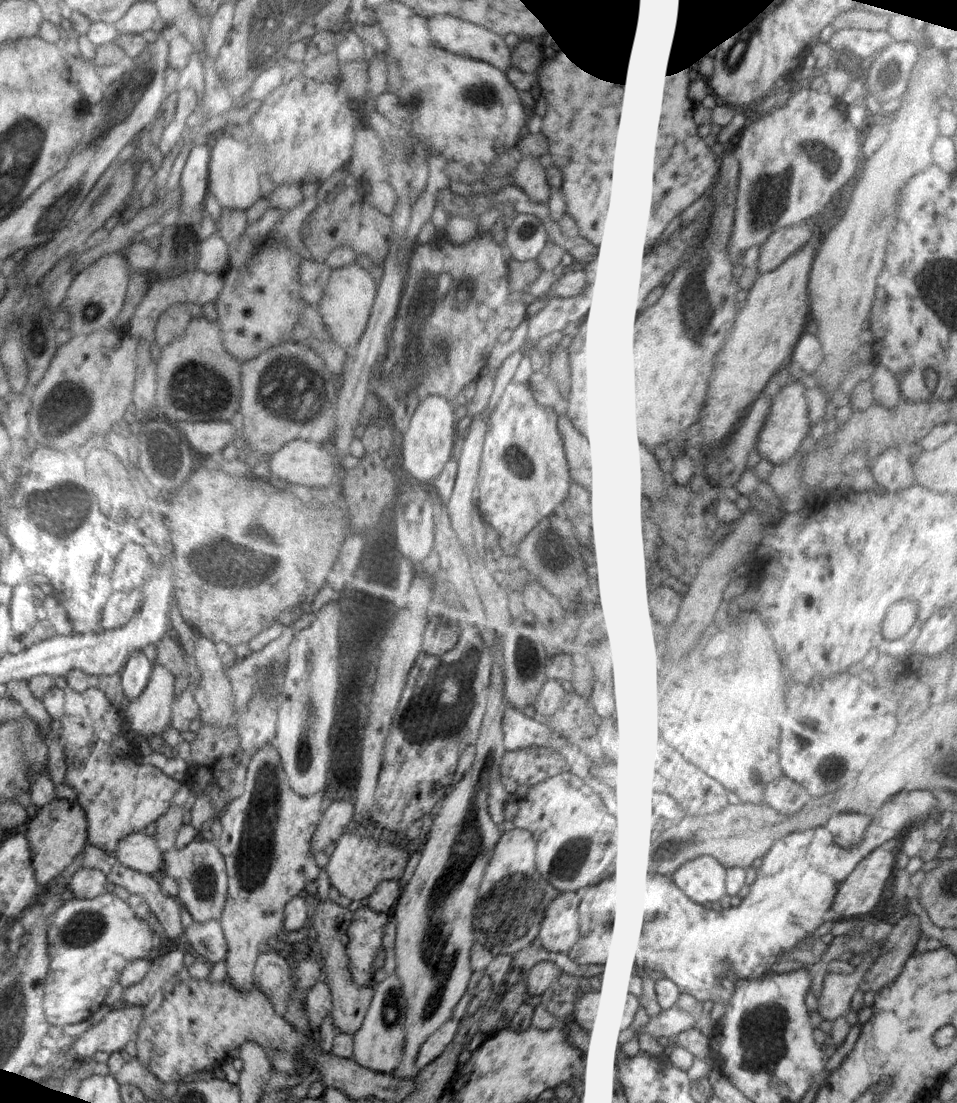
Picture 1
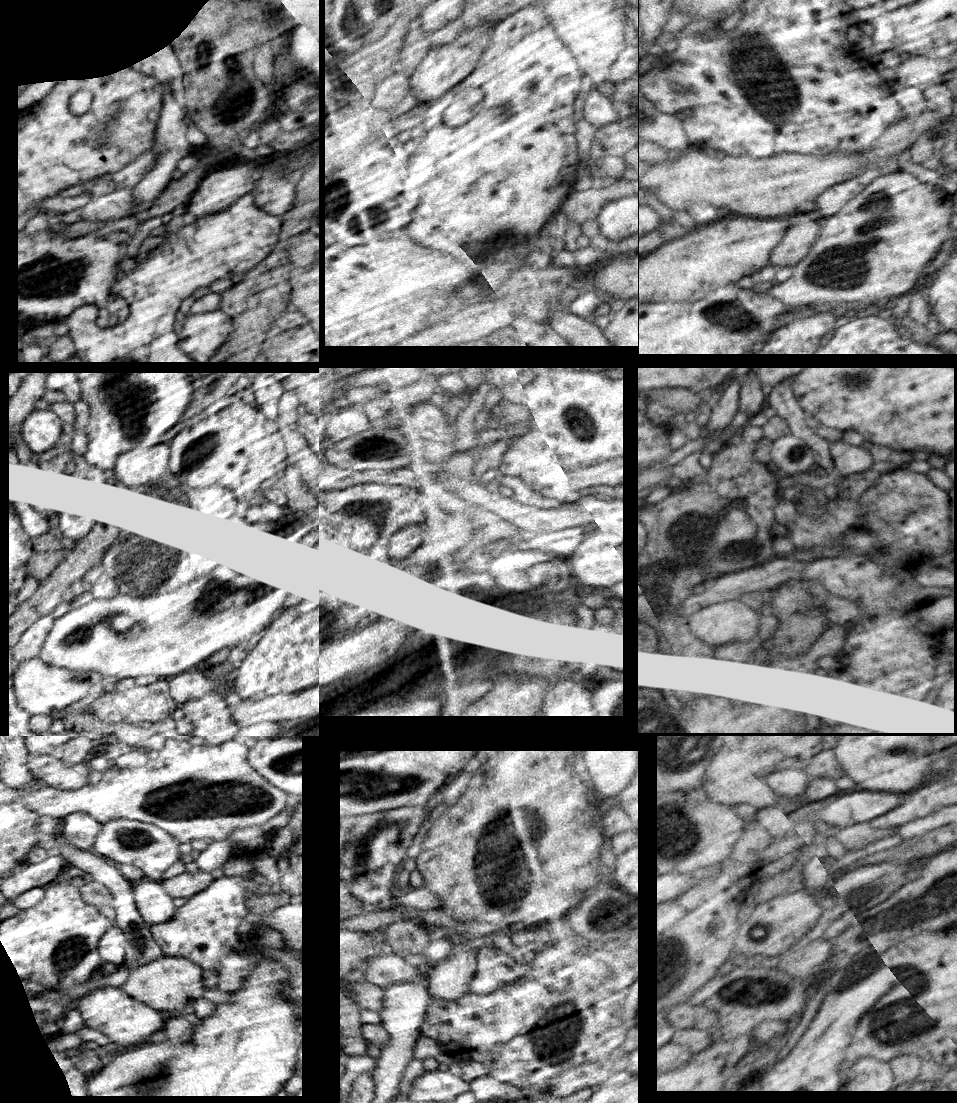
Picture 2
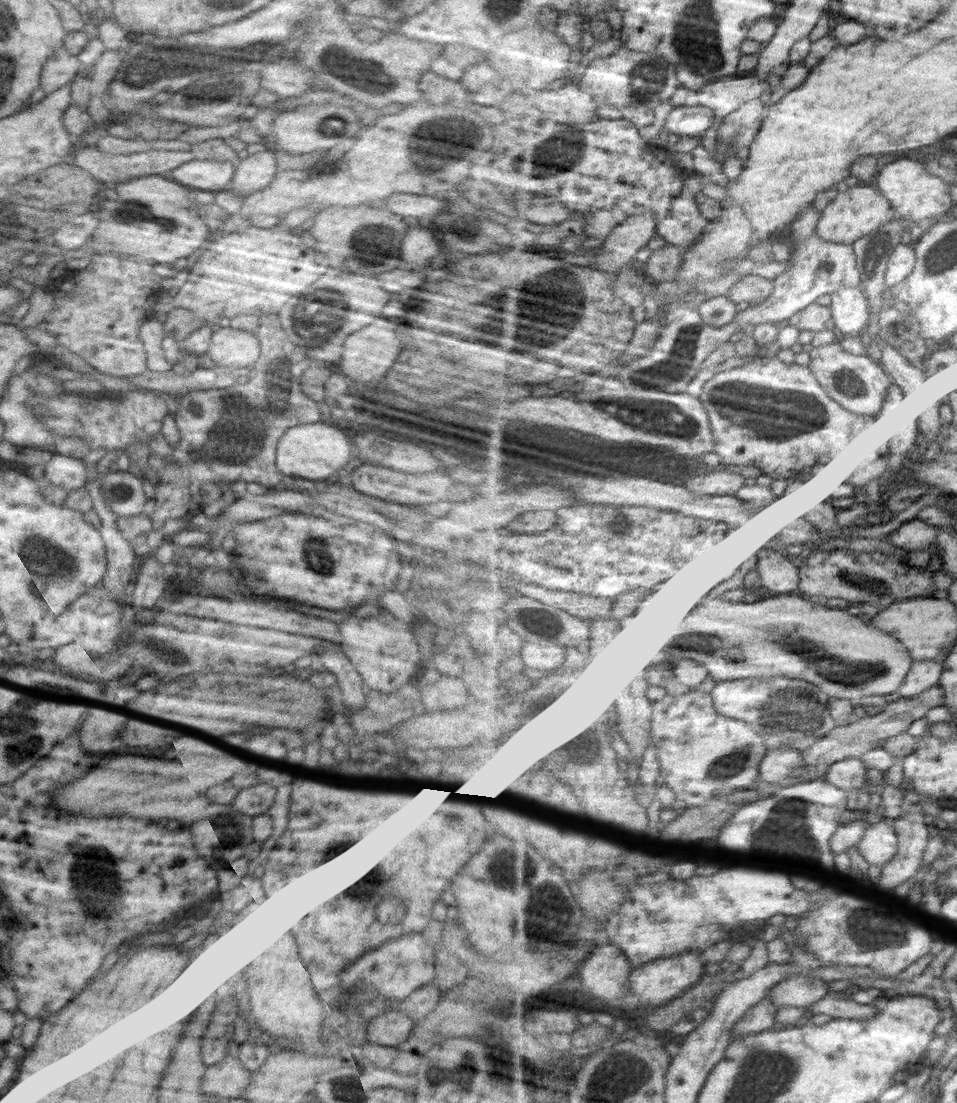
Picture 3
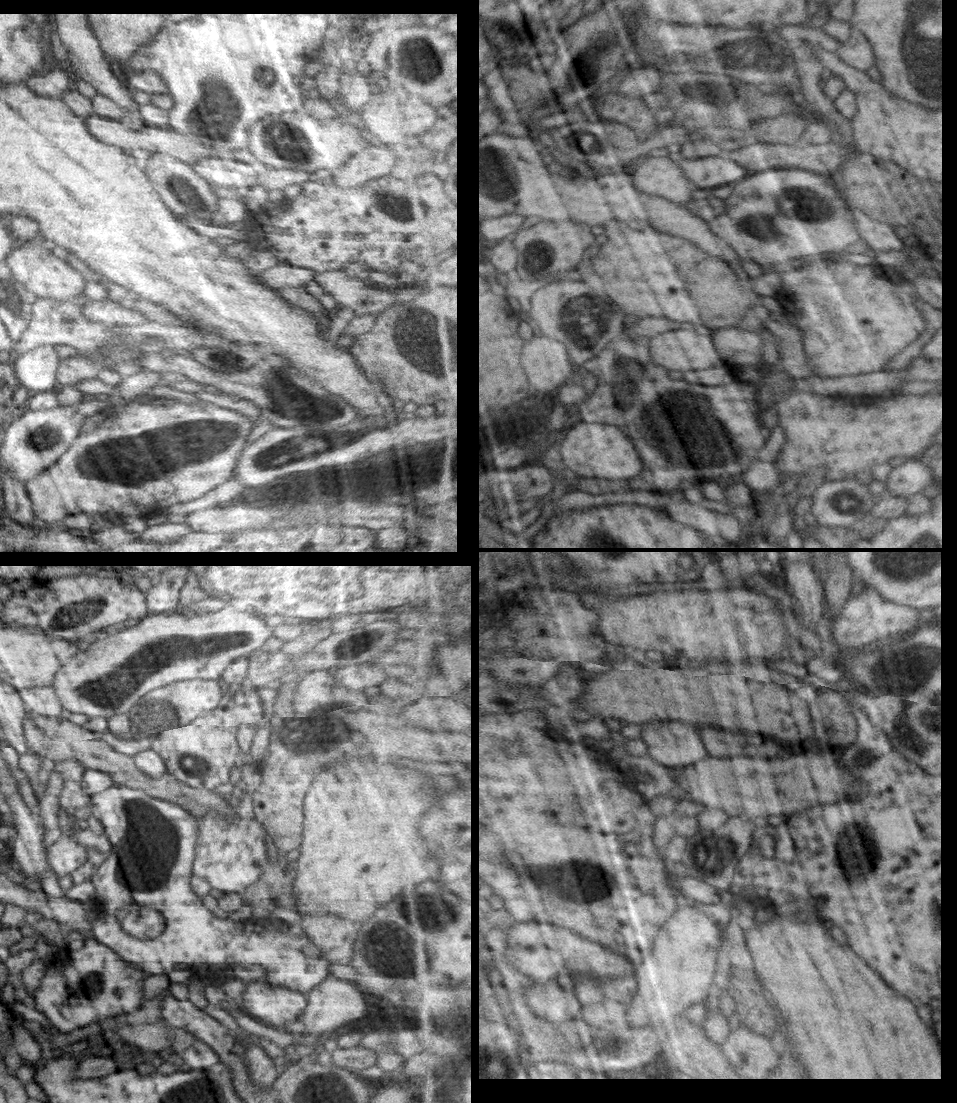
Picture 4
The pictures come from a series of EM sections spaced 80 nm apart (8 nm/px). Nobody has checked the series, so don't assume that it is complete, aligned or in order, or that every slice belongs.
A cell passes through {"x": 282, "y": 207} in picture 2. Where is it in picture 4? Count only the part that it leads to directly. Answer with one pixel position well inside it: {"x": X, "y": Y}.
{"x": 333, "y": 1001}

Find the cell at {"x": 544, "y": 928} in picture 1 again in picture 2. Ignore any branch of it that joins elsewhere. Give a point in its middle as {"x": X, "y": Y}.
{"x": 148, "y": 463}

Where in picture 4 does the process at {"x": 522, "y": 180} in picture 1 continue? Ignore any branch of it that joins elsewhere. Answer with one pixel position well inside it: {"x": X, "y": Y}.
{"x": 911, "y": 477}

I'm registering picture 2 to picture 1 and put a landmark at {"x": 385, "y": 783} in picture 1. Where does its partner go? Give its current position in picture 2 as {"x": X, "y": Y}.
{"x": 284, "y": 687}

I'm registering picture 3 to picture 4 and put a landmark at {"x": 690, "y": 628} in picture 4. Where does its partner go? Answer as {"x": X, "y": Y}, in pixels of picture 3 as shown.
{"x": 264, "y": 637}

